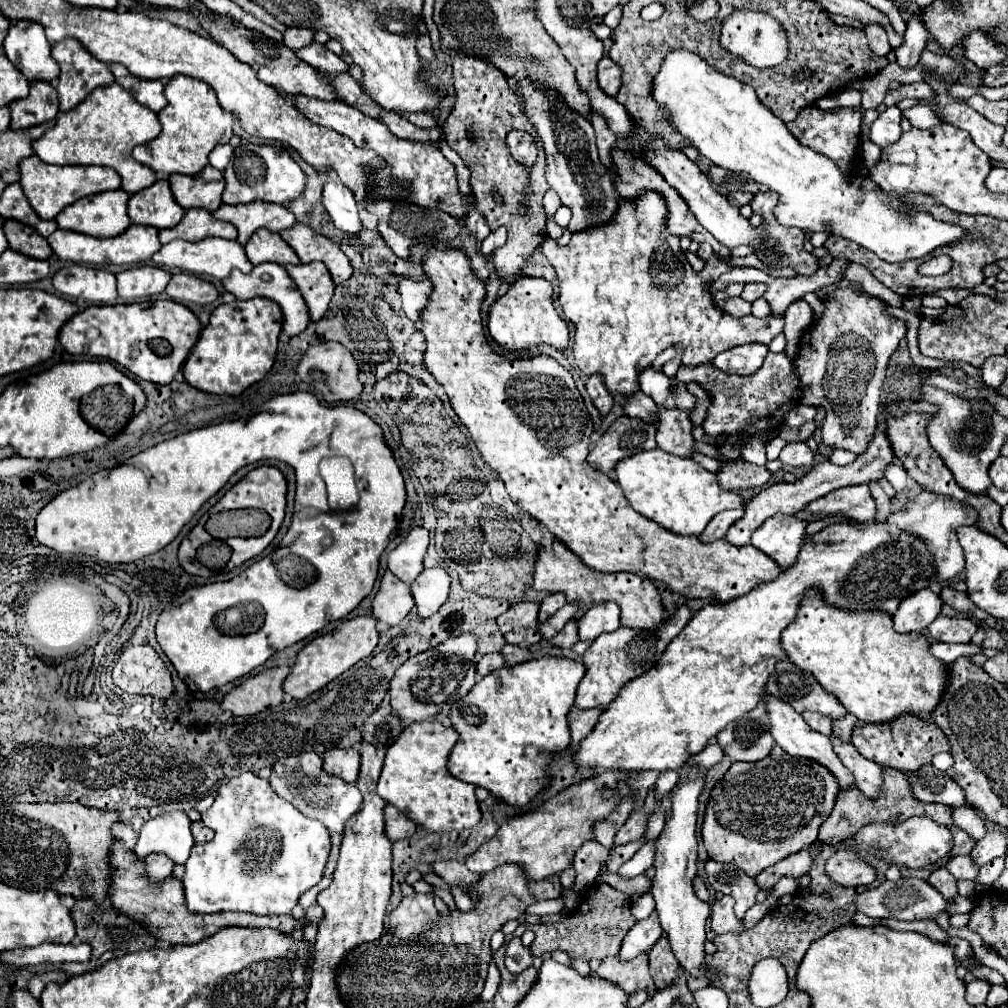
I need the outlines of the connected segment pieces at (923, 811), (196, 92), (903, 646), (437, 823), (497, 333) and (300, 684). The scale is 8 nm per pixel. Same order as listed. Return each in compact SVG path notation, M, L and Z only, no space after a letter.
M886 769L886 781L884 781L884 787L882 787L882 793L880 797L876 799L870 799L866 797L862 791L858 791L856 787L854 789L840 789L838 791L838 799L836 799L836 805L834 805L834 811L830 813L830 817L824 821L824 825L820 827L820 835L818 839L826 845L836 845L840 841L846 841L846 839L852 839L854 833L858 833L858 829L862 829L864 825L868 823L874 823L874 821L882 821L882 823L892 823L892 825L898 825L914 815L926 815L926 817L932 817L936 823L942 823L946 825L948 829L952 827L952 835L954 837L954 849L950 851L950 855L946 859L952 859L956 855L968 855L974 847L974 839L968 835L968 833L962 833L962 831L956 831L954 825L952 825L952 807L950 805L926 805L926 803L918 803L912 793L910 793L910 785L906 781L906 775L898 769Z
M178 75L168 81L164 95L168 99L168 105L158 113L158 119L162 123L162 133L152 139L146 145L140 145L134 149L134 159L146 167L150 167L154 173L170 175L170 173L182 173L182 175L194 175L200 173L208 165L208 155L212 149L220 143L228 143L234 125L234 115L226 113L216 97L210 85L190 79L186 75Z
M820 589L806 591L806 595L804 595L804 599L800 603L796 619L784 631L784 653L786 653L786 657L794 665L798 665L798 669L802 669L806 673L810 671L828 693L834 693L834 697L838 697L838 701L846 707L848 713L856 715L864 723L888 723L894 717L898 717L898 713L916 713L920 717L930 717L930 709L936 707L942 691L946 689L946 665L928 653L928 641L926 641L926 637L922 633L898 633L898 631L894 631L892 617L886 615L886 613L880 613L880 611L848 611L848 609L838 609L838 607L830 605L824 599L824 593Z
M420 721L406 727L386 753L376 787L378 795L386 803L394 805L400 813L406 813L406 817L410 817L416 825L434 833L474 827L480 821L474 785L452 777L446 769L448 753L452 751L456 741L458 733L438 721Z
M522 275L506 295L500 295L488 313L488 329L494 341L498 341L508 351L526 351L540 343L548 343L560 351L568 347L568 325L558 315L552 303L552 285L542 277L528 277Z
M354 617L340 625L340 631L324 633L314 637L296 657L296 663L290 671L290 675L284 681L284 691L292 695L294 699L306 699L314 691L322 689L326 683L348 671L354 663L368 657L374 647L378 645L378 631L376 631L376 619L374 617Z

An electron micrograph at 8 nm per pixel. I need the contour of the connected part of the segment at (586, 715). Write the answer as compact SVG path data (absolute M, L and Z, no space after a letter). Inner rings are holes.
M578 707L570 709L568 723L572 731L572 747L578 747L578 743L594 729L600 713L602 709L578 709Z

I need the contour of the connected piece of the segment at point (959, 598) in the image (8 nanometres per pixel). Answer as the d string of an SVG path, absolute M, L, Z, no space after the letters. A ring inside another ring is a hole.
M944 587L940 597L942 597L942 601L946 601L946 603L954 605L958 611L962 611L962 613L966 613L966 615L970 615L970 617L974 617L974 619L986 621L986 619L990 617L990 615L986 615L984 611L976 609L976 605L970 601L970 597L968 597L968 593L966 593L966 591L956 591L956 589Z

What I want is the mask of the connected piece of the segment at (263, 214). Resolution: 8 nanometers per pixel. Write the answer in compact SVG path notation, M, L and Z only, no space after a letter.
M254 201L246 205L222 203L218 211L214 211L214 217L232 223L238 229L238 243L242 245L260 227L280 233L282 229L290 229L290 225L296 223L294 213L288 207L276 203L264 203L264 201Z

